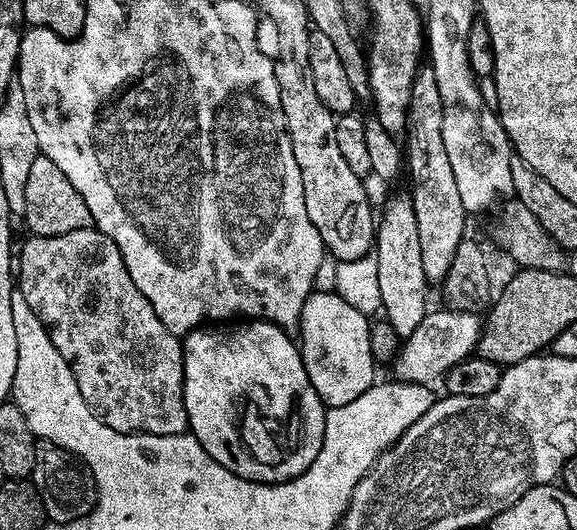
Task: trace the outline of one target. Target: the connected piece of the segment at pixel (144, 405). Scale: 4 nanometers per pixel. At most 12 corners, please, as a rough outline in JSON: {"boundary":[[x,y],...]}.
{"boundary":[[96,226],[19,289],[111,429],[186,434],[182,340]]}

